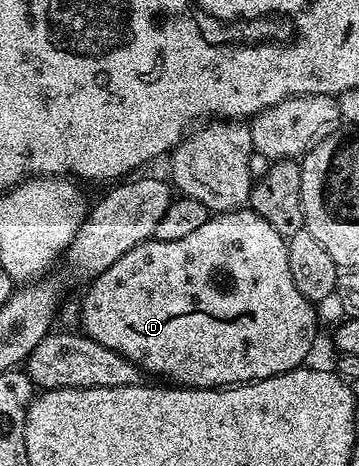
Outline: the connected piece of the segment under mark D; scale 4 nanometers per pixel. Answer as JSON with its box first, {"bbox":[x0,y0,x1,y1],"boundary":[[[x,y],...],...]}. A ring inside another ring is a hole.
{"bbox":[80,208,317,390],"boundary":[[[248,208],[240,210],[227,210],[214,213],[202,224],[196,232],[182,236],[180,240],[159,240],[150,238],[143,244],[135,244],[131,252],[123,252],[107,272],[92,279],[88,283],[89,291],[81,302],[80,329],[91,340],[119,352],[127,360],[131,360],[137,369],[146,375],[158,374],[158,379],[178,386],[191,386],[194,390],[216,390],[218,386],[235,386],[246,382],[258,382],[264,378],[274,378],[298,369],[301,362],[313,350],[313,341],[317,338],[317,309],[307,296],[299,292],[292,280],[290,261],[288,260],[288,241],[263,216]]]}

